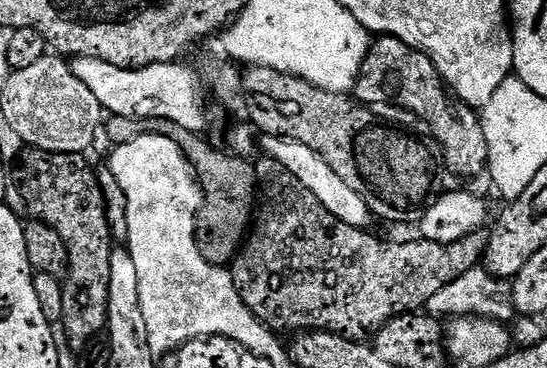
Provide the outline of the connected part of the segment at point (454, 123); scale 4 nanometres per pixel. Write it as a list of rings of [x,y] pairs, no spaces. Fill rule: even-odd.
[[[375,37],[360,68],[353,93],[359,103],[374,108],[379,108],[385,102],[395,102],[396,105],[419,114],[430,125],[435,138],[433,141],[440,147],[441,161],[449,173],[451,170],[462,178],[474,178],[487,169],[489,148],[479,111],[451,97],[441,74],[434,67],[434,61],[422,51],[412,49],[399,38]]]

